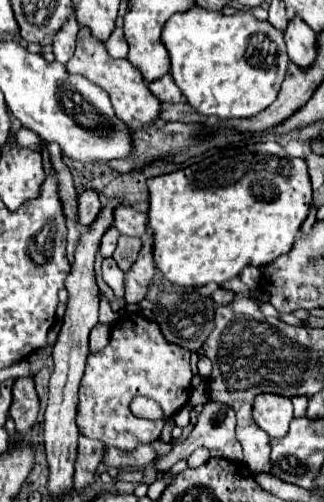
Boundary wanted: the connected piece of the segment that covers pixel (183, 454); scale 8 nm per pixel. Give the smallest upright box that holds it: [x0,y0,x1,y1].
[155,400,243,472]

